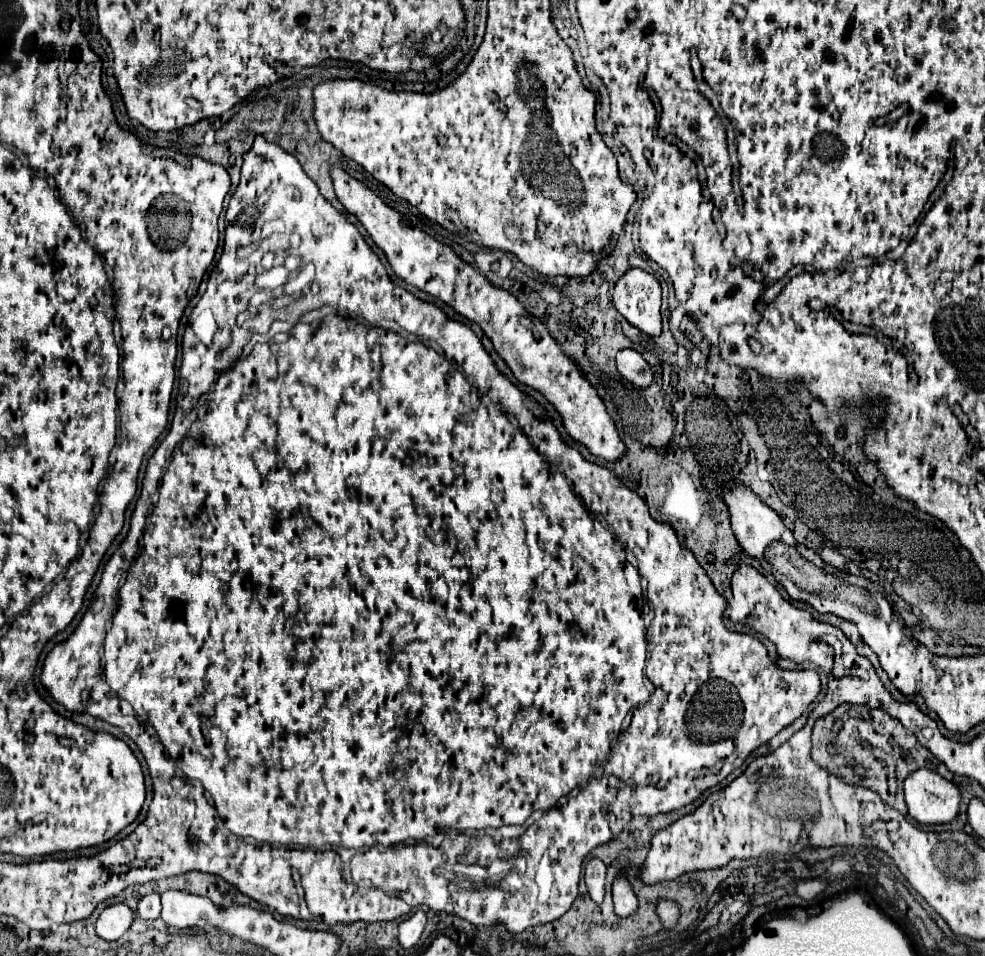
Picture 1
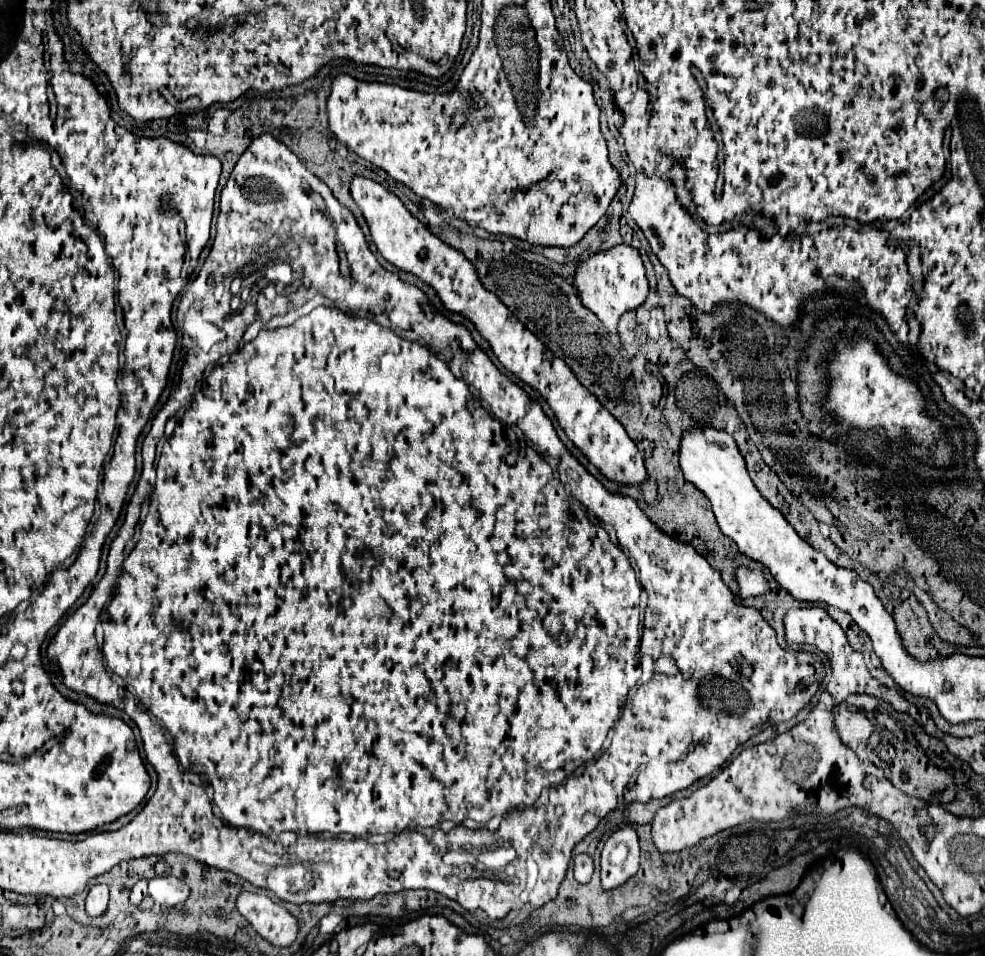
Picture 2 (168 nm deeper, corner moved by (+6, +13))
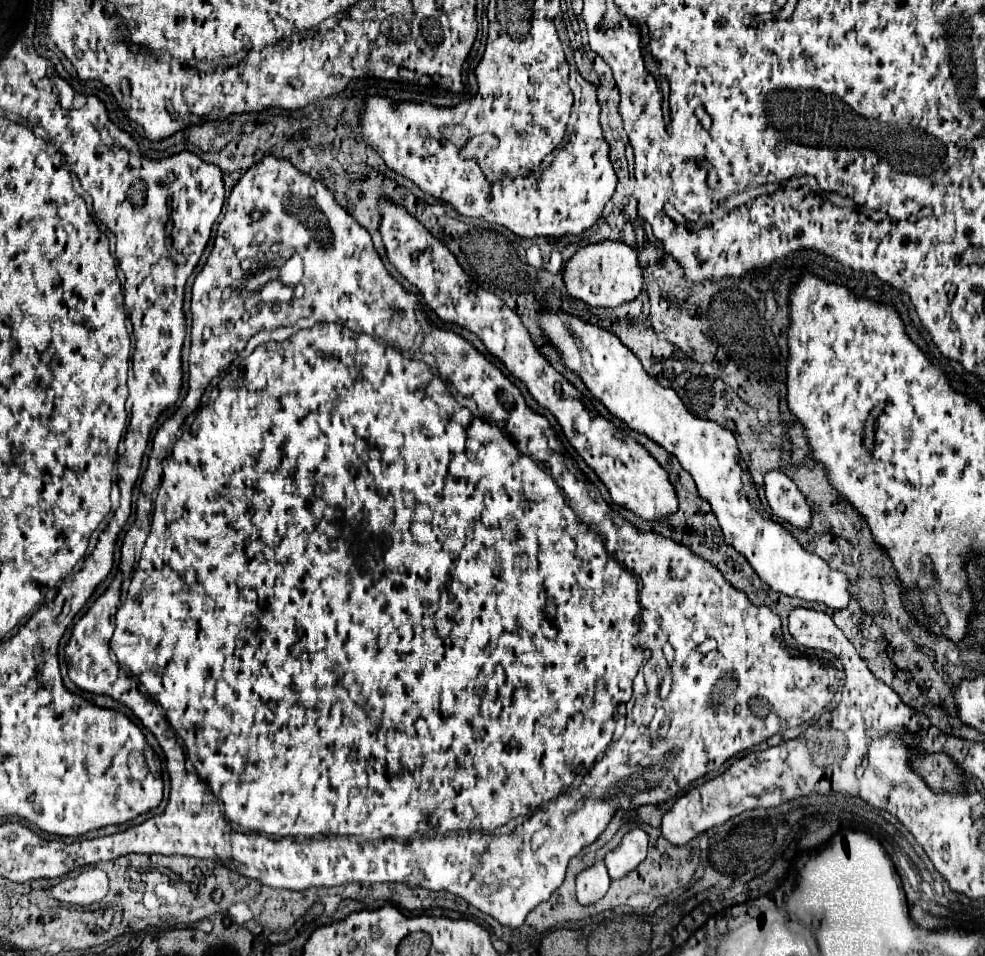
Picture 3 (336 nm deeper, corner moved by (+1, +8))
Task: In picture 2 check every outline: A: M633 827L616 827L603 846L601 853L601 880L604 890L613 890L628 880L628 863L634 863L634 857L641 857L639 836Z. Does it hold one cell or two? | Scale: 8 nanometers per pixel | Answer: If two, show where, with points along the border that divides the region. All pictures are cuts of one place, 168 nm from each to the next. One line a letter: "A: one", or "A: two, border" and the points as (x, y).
A: one

